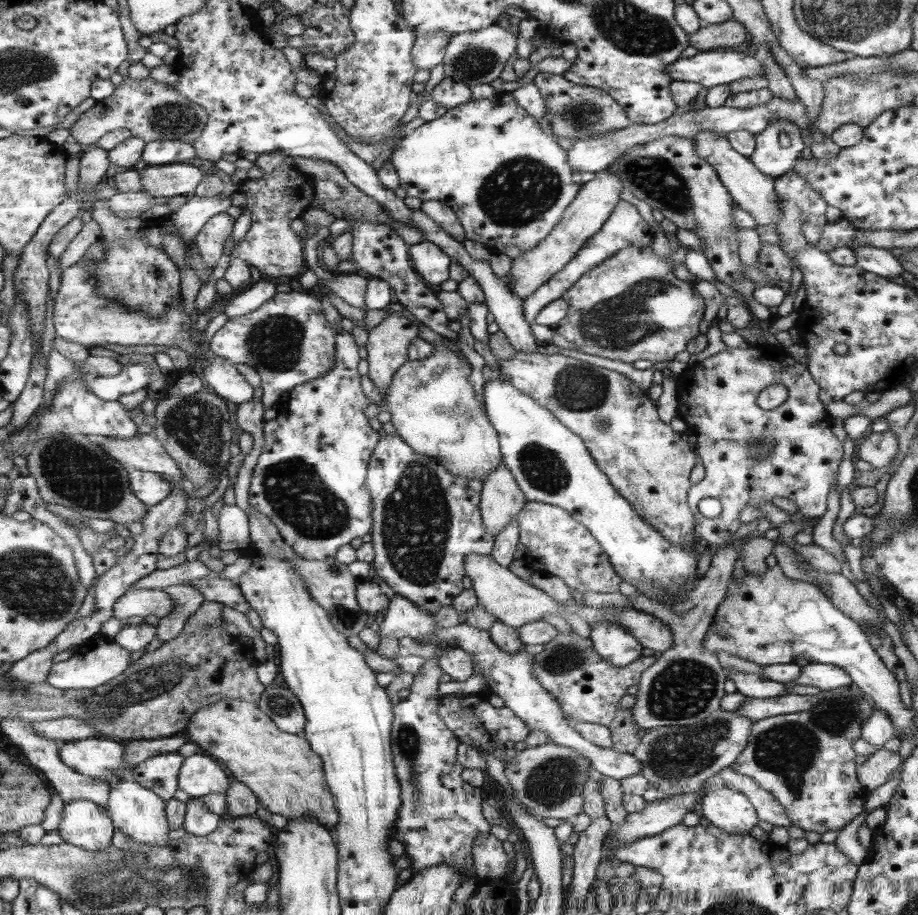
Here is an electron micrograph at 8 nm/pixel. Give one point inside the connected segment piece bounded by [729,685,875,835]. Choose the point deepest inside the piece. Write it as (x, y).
(806, 760)

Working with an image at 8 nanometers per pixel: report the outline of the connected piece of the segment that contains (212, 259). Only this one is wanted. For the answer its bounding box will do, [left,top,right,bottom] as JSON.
[193,213,235,266]

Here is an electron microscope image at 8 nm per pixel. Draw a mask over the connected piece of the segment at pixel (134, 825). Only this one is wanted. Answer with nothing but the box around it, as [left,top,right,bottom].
[107,778,171,846]

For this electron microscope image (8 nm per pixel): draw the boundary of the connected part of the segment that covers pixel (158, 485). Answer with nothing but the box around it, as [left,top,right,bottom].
[129,470,171,507]

